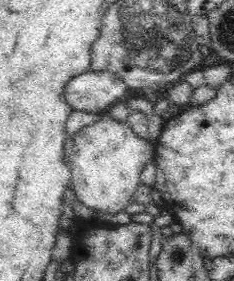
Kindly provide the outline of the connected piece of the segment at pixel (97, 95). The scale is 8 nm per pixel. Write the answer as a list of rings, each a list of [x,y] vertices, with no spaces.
[[[88,71],[66,84],[63,95],[74,111],[101,113],[125,100],[126,83],[108,71]]]

